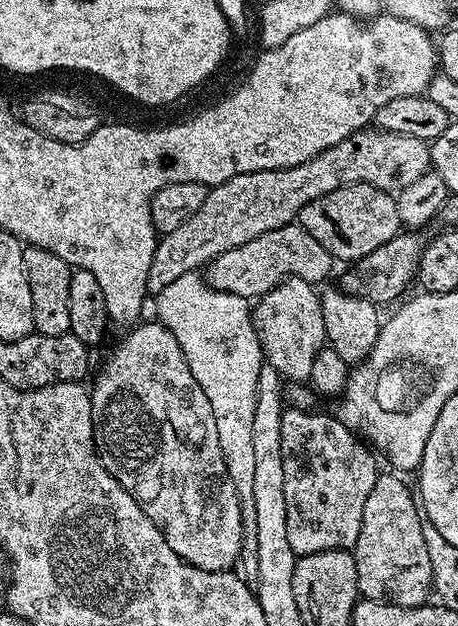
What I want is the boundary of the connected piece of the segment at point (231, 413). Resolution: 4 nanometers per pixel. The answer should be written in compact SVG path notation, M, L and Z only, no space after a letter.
M195 271L181 275L170 282L164 290L155 295L157 321L165 325L174 338L180 343L181 352L196 382L204 390L211 403L213 418L216 423L216 434L220 443L221 456L224 458L225 470L236 489L240 500L242 542L238 557L232 569L234 576L249 585L255 585L259 576L257 561L257 523L256 498L253 497L253 478L256 465L253 456L252 423L253 411L256 410L256 381L264 363L262 347L259 346L252 317L252 306L245 296L216 291Z

